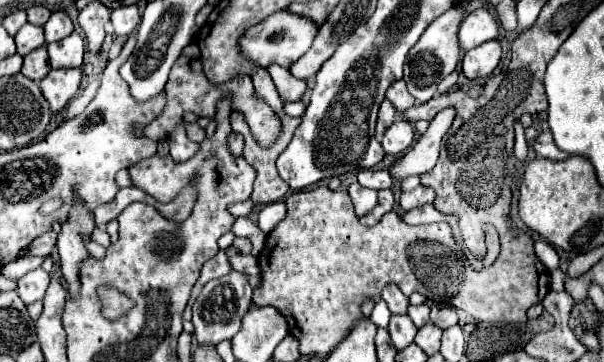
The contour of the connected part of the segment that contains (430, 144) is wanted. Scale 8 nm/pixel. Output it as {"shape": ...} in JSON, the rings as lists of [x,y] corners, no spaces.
{"shape":[[[455,109],[439,111],[435,119],[429,121],[429,129],[419,137],[419,141],[389,167],[391,177],[395,181],[403,181],[411,175],[423,175],[431,171],[439,157],[441,139],[445,131],[451,127],[453,119],[455,119]]]}

